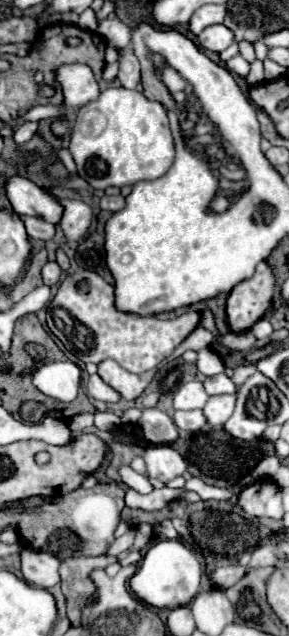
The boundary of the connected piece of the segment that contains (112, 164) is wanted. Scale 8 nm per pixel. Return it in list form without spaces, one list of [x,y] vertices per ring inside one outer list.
[[[107,88],[97,100],[81,106],[73,126],[69,152],[77,164],[77,172],[93,188],[133,186],[141,180],[163,176],[175,156],[173,136],[167,112],[159,102],[145,98],[139,90]]]

